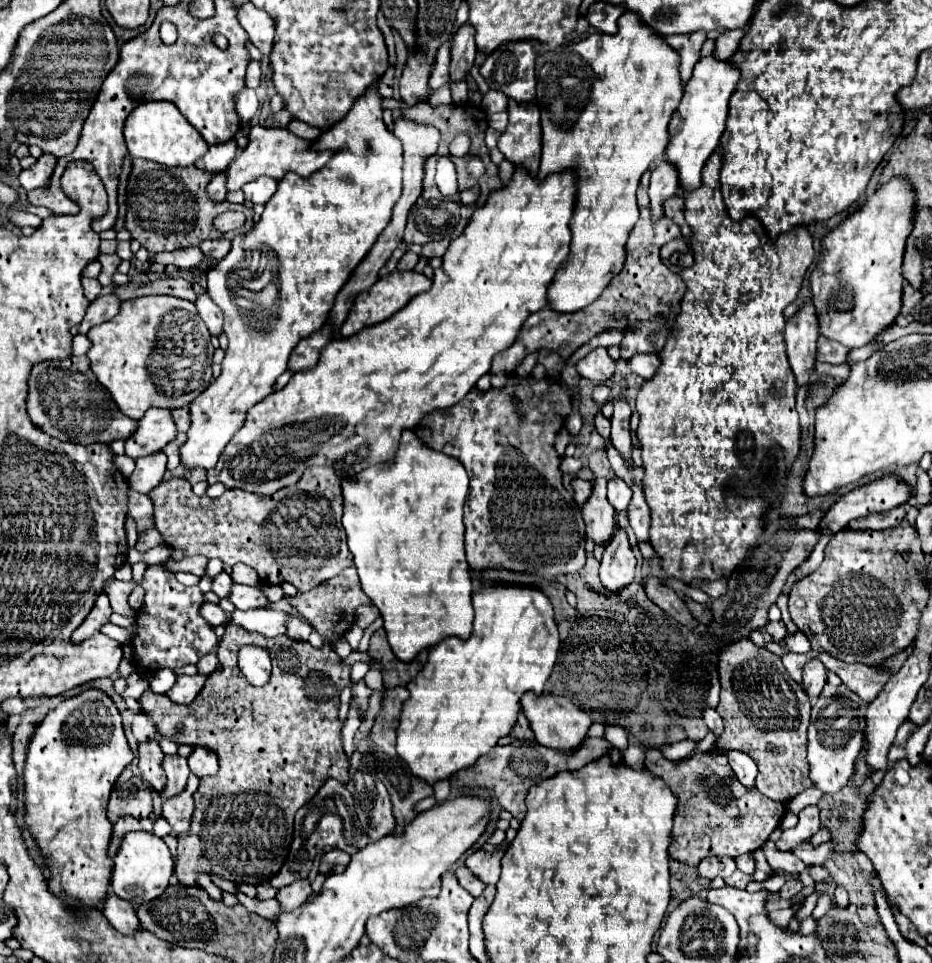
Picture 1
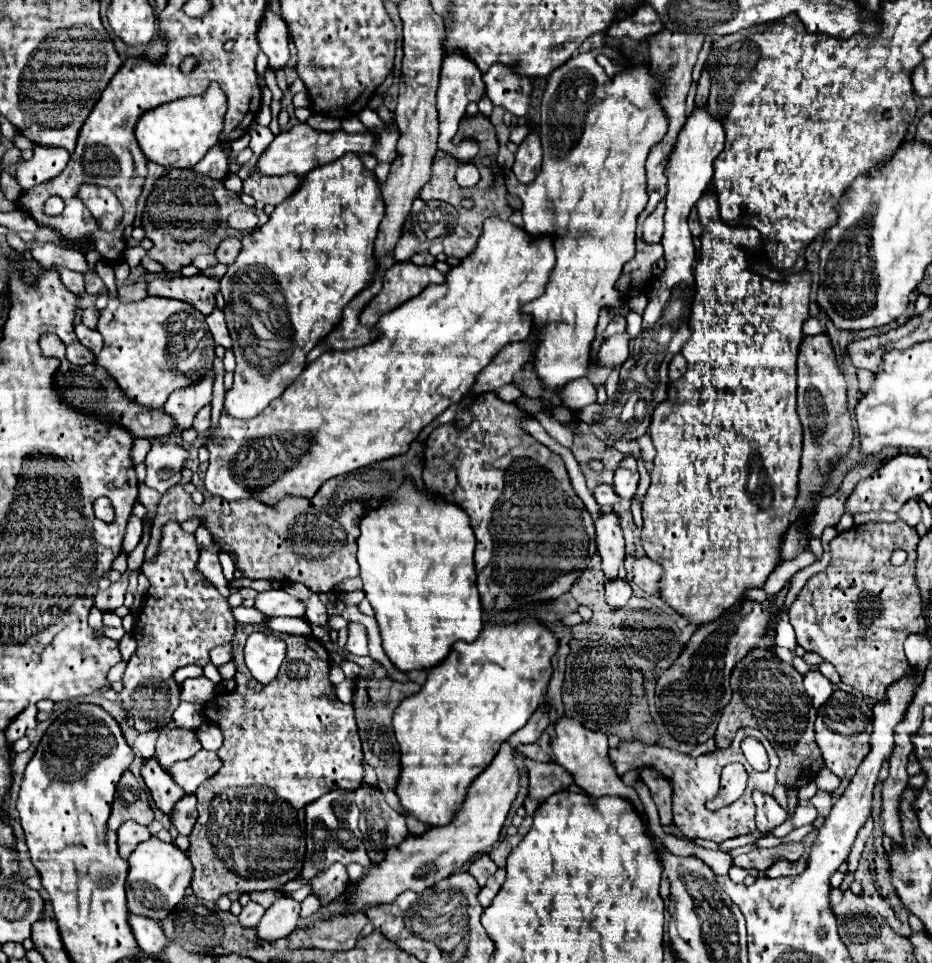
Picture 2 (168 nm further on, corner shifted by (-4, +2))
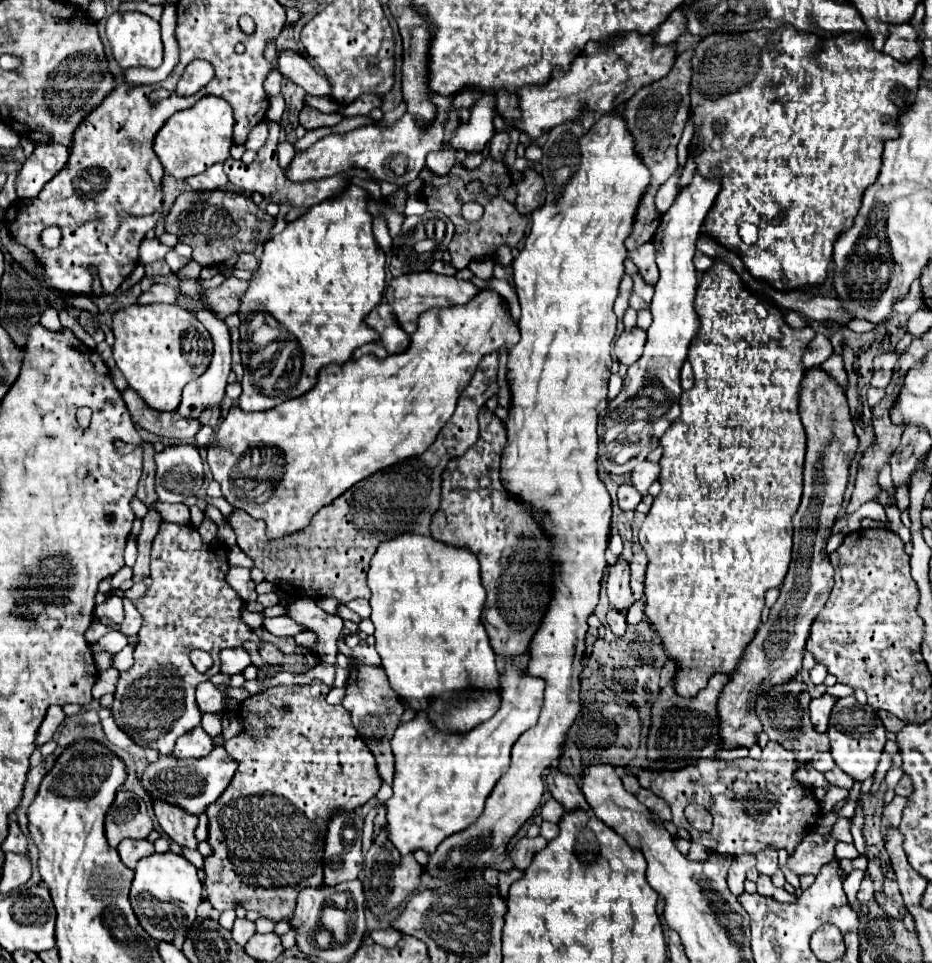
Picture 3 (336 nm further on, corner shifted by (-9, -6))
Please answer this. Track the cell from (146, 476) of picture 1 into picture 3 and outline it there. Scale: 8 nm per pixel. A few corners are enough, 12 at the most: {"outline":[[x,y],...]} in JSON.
{"outline":[[199,450],[155,452],[159,502],[185,502],[203,486]]}

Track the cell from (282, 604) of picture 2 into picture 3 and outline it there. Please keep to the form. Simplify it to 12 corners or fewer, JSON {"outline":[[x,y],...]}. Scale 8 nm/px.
{"outline":[[297,598],[287,616],[317,632],[320,659],[335,664],[335,686],[347,672],[337,666],[343,618],[323,612],[313,598]]}

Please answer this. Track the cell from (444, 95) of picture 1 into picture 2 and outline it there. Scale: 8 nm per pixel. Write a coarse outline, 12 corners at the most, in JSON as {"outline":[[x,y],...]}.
{"outline":[[464,54],[444,56],[438,86],[438,150],[470,102],[486,94],[482,72]]}

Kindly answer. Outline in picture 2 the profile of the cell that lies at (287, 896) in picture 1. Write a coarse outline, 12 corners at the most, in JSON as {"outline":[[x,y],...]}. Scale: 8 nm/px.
{"outline":[[278,898],[256,926],[272,942],[292,934],[300,902]]}

